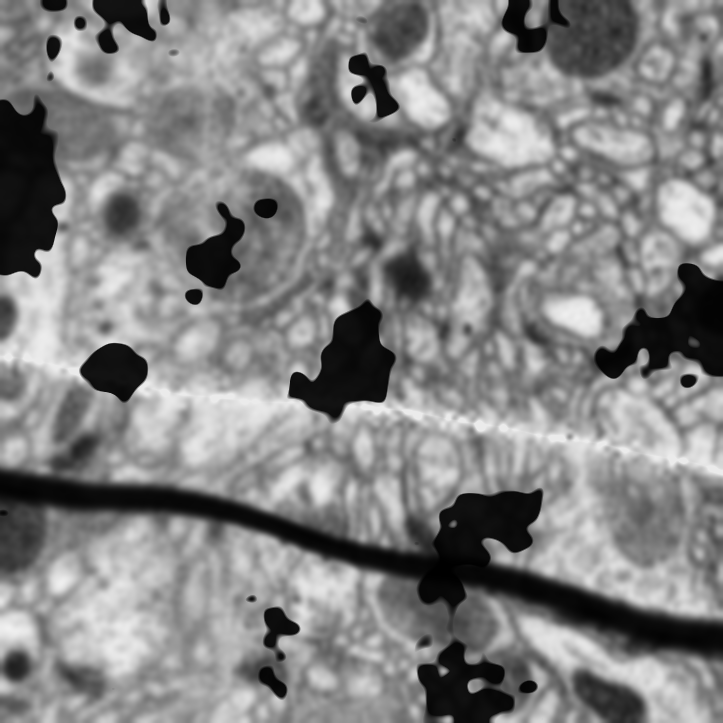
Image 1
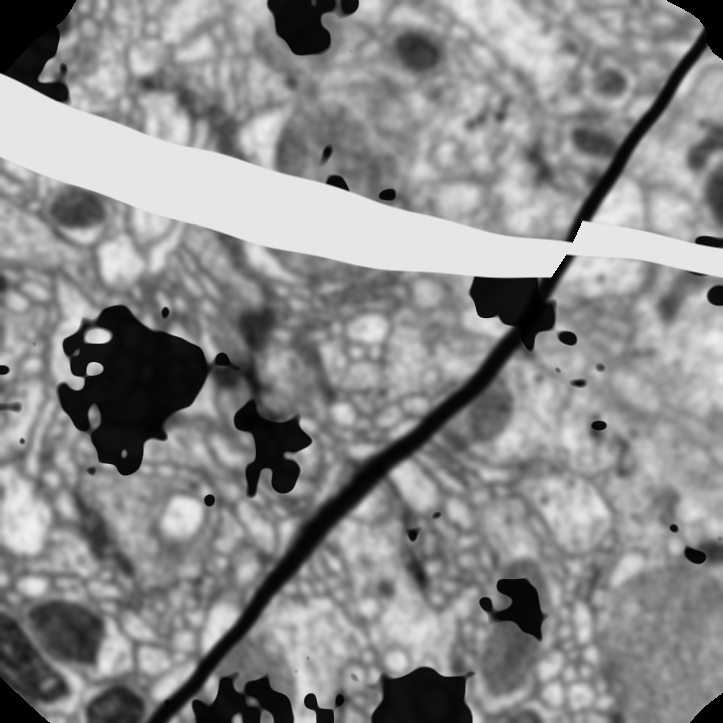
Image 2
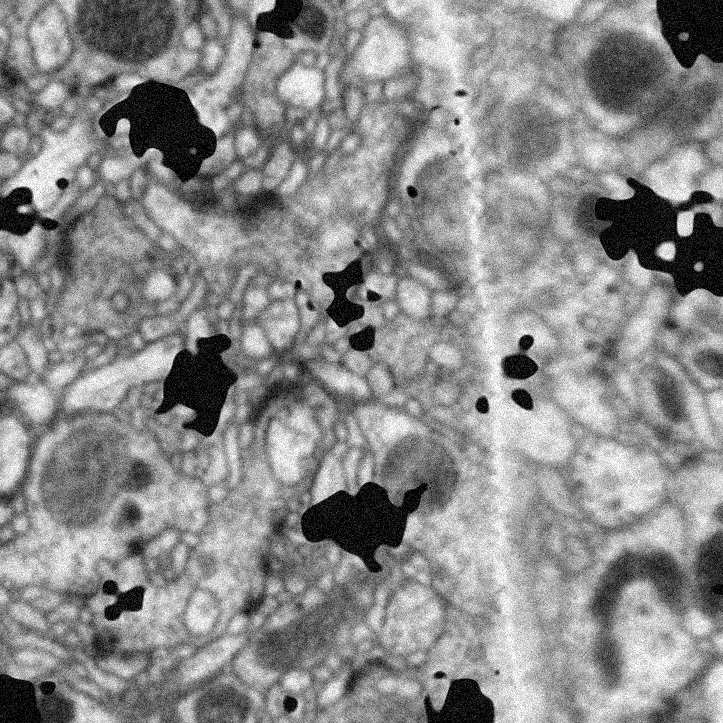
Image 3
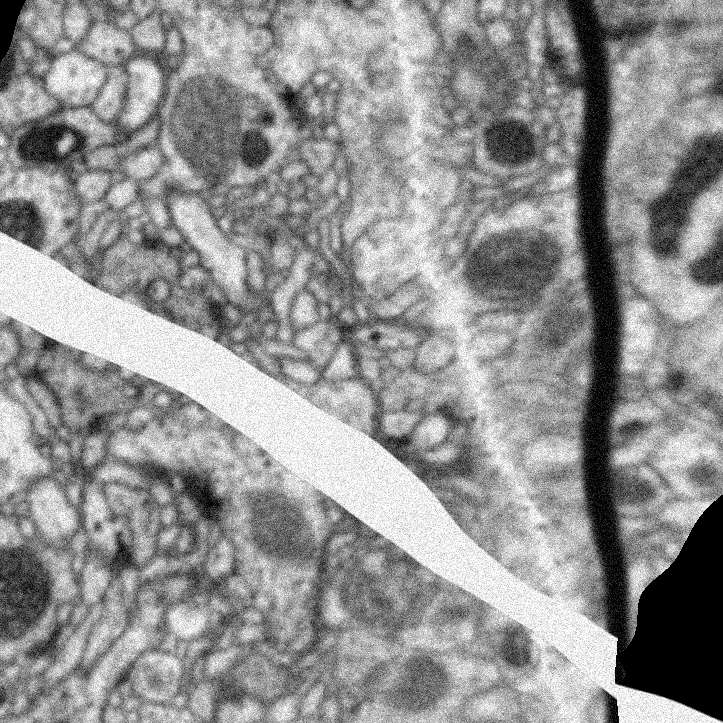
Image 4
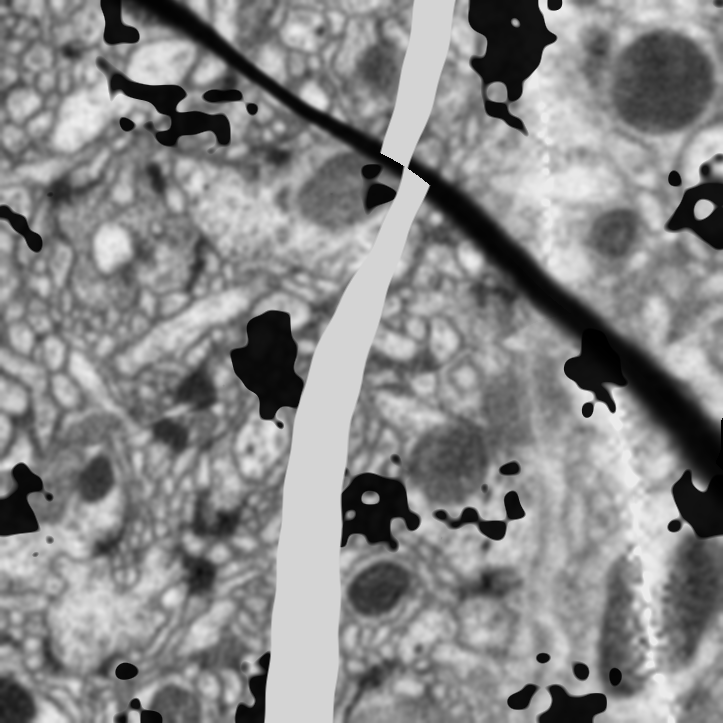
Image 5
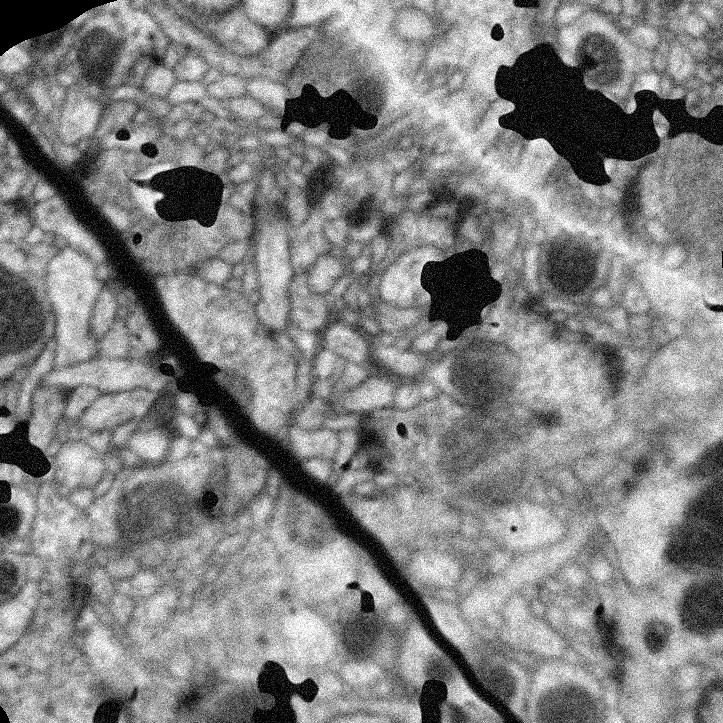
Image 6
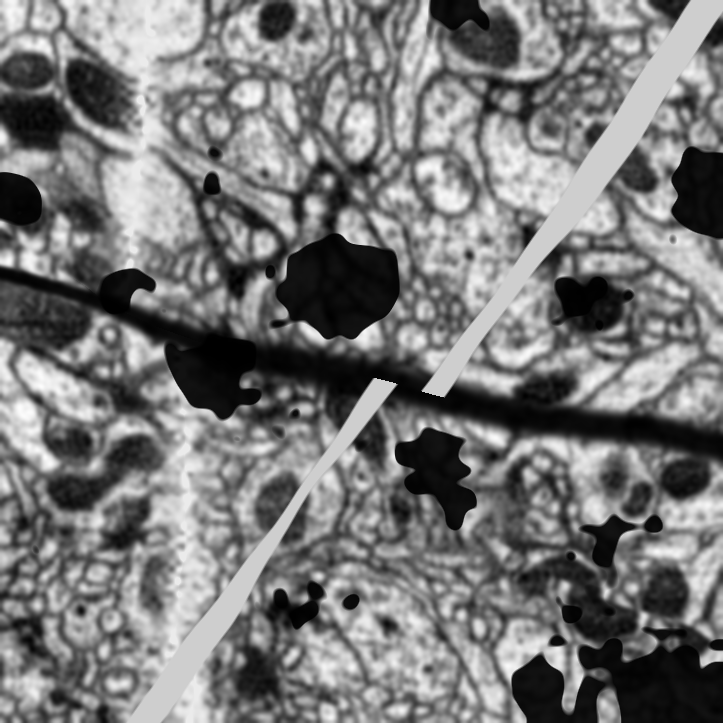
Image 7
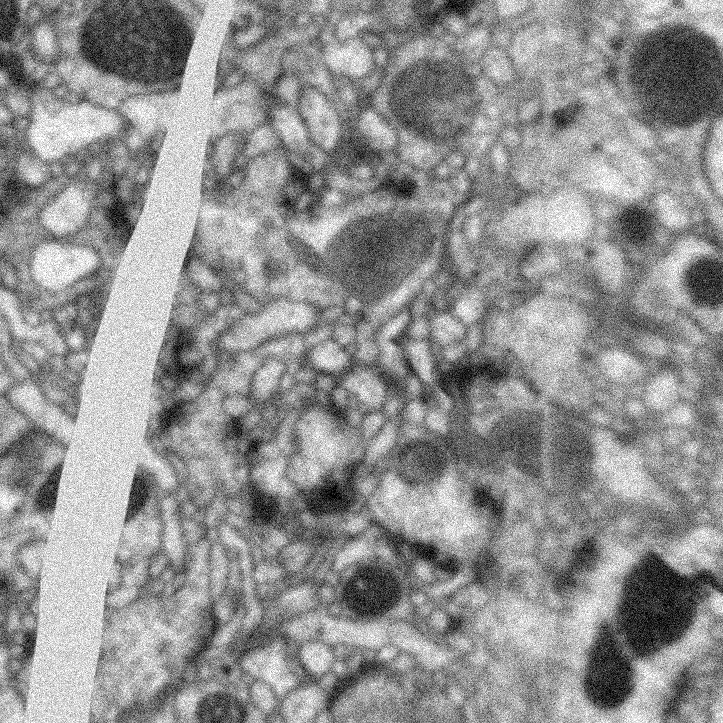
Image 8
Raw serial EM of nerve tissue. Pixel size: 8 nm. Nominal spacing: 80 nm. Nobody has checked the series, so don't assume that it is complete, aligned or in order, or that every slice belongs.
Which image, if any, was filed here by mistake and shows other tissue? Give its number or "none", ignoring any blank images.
7

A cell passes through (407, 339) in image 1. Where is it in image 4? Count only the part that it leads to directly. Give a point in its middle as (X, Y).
(319, 340)

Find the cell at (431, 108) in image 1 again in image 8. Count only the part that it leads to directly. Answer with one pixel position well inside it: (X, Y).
(380, 136)

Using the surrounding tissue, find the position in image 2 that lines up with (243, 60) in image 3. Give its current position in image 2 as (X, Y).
(67, 279)

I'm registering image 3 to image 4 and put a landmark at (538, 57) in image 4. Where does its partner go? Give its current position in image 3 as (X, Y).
(340, 669)

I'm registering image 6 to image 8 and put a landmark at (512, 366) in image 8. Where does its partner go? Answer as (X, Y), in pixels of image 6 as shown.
(388, 484)

